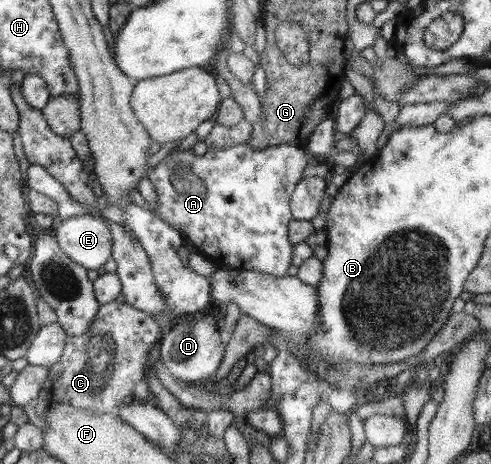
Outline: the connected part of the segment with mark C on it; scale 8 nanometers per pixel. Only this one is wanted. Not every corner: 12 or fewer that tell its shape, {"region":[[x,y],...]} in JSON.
{"region":[[129,304],[101,305],[66,338],[33,402],[92,414],[133,399],[164,333]]}

